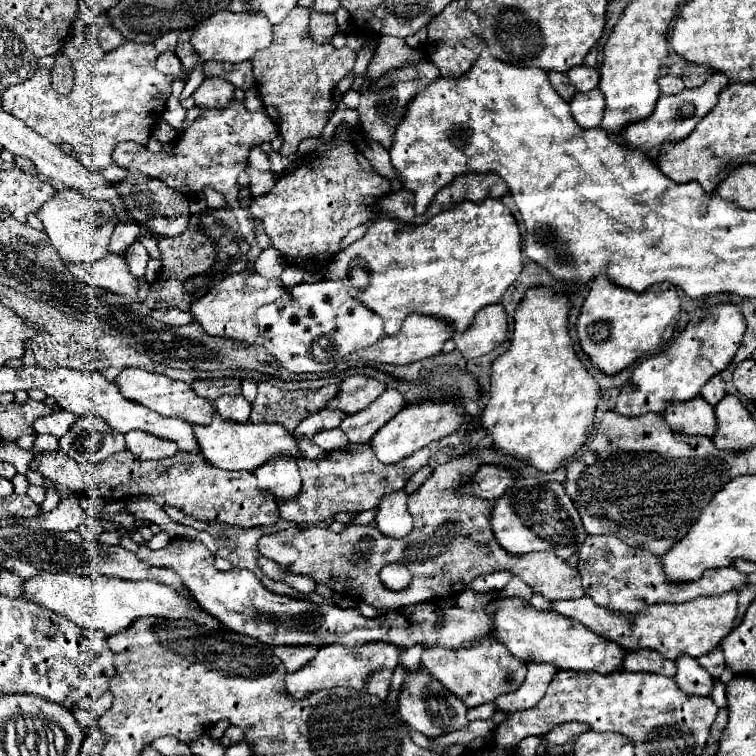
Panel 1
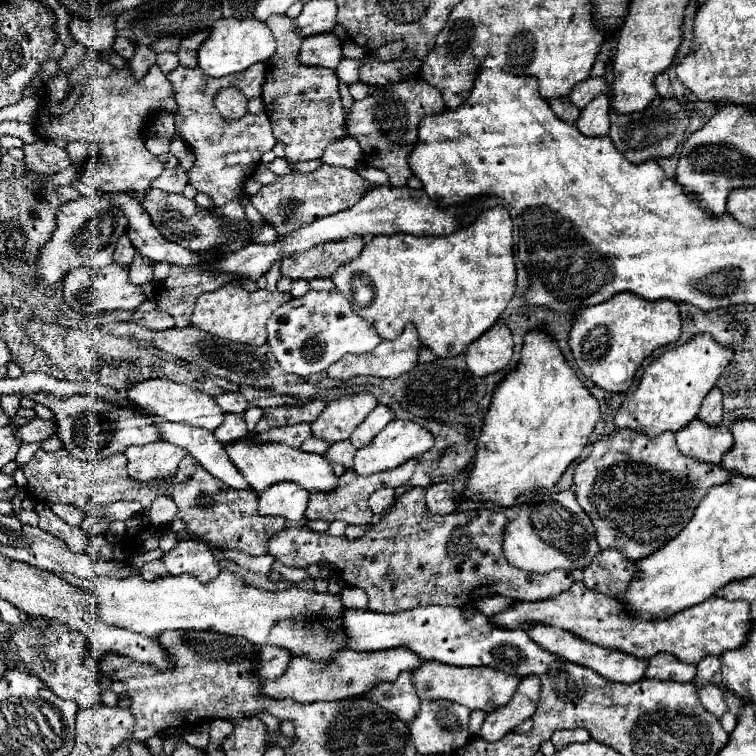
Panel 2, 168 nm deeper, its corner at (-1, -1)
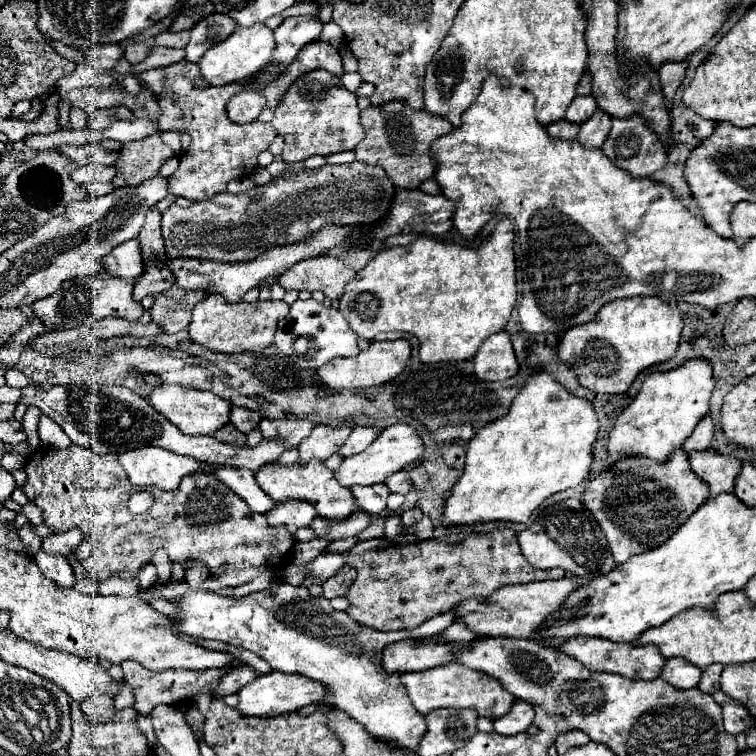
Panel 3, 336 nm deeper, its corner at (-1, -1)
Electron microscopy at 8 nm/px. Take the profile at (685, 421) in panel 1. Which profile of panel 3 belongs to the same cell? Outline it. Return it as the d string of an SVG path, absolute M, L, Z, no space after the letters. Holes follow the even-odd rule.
M703 450L689 456L691 470L709 486L709 494L719 496L723 492L733 494L733 484L741 472L741 464L735 458L723 456L715 450Z

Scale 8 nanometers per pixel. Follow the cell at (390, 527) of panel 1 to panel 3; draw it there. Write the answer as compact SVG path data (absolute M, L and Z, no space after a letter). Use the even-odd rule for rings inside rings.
M371 484L371 486L357 486L351 488L357 504L367 514L381 514L387 508L387 496L391 494L385 484Z

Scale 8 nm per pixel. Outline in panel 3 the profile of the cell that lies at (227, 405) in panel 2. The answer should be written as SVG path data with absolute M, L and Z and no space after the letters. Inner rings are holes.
M239 406L231 408L231 424L243 434L249 434L253 428L257 428L261 418L263 416L259 412L251 412L251 410L245 410L245 408L239 408Z

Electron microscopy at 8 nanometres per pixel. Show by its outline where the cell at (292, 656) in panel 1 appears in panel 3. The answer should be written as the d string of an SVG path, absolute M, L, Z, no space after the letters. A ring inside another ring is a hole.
M241 664L241 668L235 666L233 670L229 670L221 678L219 688L213 690L213 696L221 698L221 696L227 696L227 694L237 694L243 688L243 684L249 684L255 678L257 678L257 672L251 666L247 666L247 664Z

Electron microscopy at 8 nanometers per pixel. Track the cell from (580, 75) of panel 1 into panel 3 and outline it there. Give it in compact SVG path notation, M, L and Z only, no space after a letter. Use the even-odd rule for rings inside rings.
M575 96L571 106L567 108L565 120L573 122L573 124L581 124L581 122L589 120L589 116L593 116L595 110L597 110L597 102L593 100L593 96Z

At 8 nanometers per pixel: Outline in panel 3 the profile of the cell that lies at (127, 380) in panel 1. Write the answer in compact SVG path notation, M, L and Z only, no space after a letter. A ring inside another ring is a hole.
M159 386L149 394L149 402L155 410L159 410L167 420L171 420L181 432L189 436L213 436L215 430L229 424L231 404L213 392L183 388L183 386Z

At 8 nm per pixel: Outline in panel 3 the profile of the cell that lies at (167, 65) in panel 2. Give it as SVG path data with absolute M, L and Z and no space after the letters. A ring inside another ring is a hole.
M153 46L151 54L139 62L139 64L132 65L131 74L141 74L149 68L161 68L161 66L171 66L185 60L185 52L177 50L177 48L167 48L167 46Z

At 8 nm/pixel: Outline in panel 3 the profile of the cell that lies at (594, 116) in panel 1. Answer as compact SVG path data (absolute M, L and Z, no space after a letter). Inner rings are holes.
M595 110L595 114L581 124L577 142L581 142L583 148L601 148L601 144L607 140L611 128L611 116L607 116L603 110Z

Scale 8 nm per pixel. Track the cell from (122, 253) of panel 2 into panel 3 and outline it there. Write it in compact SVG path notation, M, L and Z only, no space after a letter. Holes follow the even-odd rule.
M129 240L129 242L119 244L109 256L105 256L103 268L105 272L117 278L125 278L133 282L139 280L139 276L145 272L145 262L141 256L139 240Z

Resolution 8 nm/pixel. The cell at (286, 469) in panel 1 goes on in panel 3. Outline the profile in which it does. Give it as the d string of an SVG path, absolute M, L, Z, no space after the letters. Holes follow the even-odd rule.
M291 500L291 502L285 502L285 504L277 504L265 516L267 516L269 526L297 526L297 528L303 528L303 526L311 526L313 518L317 516L317 510L309 502Z

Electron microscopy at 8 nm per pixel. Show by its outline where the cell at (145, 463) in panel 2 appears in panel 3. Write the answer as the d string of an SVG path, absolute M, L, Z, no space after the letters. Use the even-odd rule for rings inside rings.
M145 446L145 448L137 448L133 452L125 452L119 456L119 462L135 486L157 486L157 488L167 490L167 492L177 490L183 476L201 470L201 462L193 460L191 456L179 456L175 452L169 452L163 448L153 448L153 446Z

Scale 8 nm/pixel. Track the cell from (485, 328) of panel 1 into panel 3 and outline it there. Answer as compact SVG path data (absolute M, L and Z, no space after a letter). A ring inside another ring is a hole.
M497 332L489 336L477 356L473 358L475 372L481 376L481 380L491 380L491 382L501 382L519 372L517 358L513 354L513 346L509 340L507 332Z

